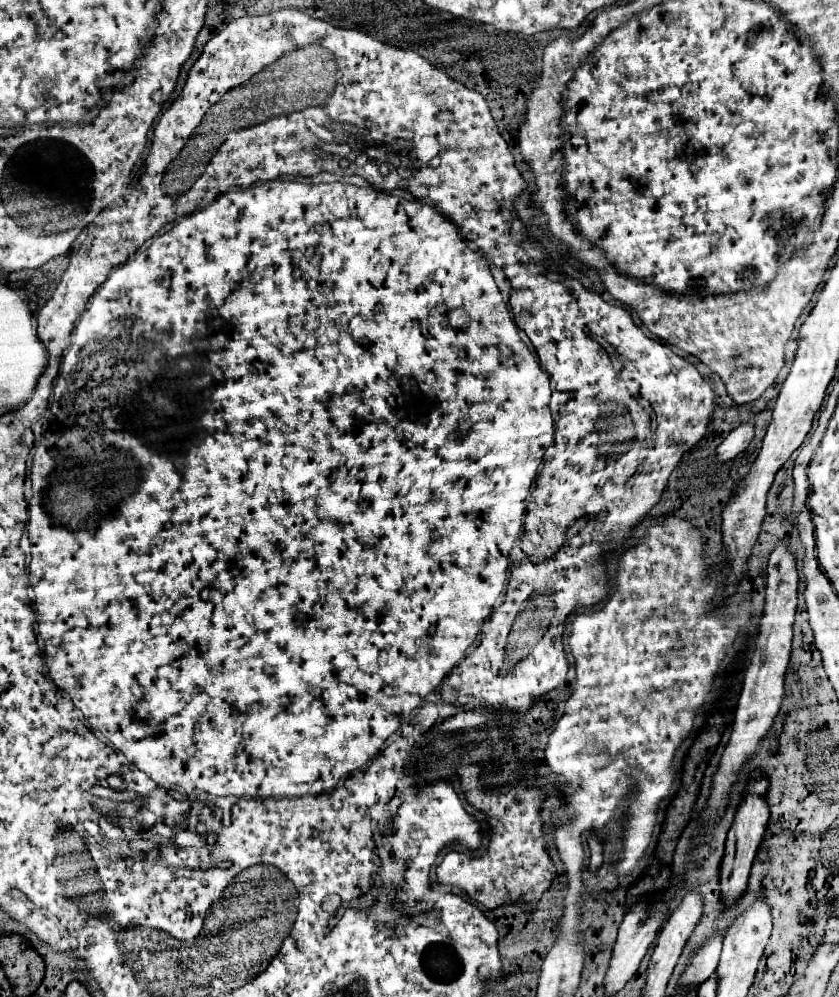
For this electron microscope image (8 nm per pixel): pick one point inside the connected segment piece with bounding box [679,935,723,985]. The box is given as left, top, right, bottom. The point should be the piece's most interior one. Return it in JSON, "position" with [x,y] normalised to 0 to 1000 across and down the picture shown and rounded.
{"position":[839,967]}

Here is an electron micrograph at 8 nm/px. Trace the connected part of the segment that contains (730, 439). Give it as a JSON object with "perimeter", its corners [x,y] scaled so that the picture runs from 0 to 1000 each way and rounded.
{"perimeter":[[[886,424],[886,426],[876,428],[862,440],[862,444],[855,448],[855,460],[857,462],[871,462],[876,456],[881,456],[883,452],[890,450],[895,440],[897,440],[897,424]]]}

